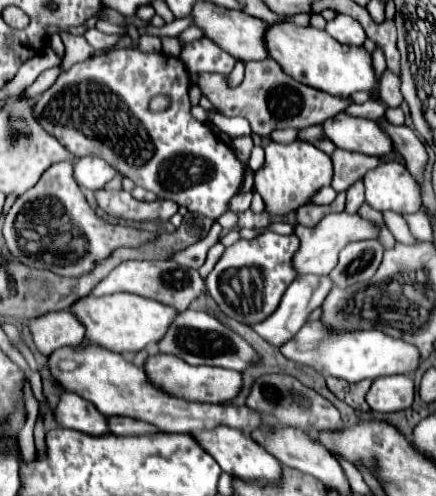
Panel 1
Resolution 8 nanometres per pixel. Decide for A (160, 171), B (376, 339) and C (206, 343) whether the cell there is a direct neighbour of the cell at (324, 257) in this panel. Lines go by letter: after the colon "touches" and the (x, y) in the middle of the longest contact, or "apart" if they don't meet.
A: apart
B: apart
C: apart

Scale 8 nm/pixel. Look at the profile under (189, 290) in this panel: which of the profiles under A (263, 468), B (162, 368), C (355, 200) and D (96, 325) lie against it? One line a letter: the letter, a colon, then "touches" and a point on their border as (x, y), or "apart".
A: apart
B: apart
C: apart
D: touches (139, 295)

